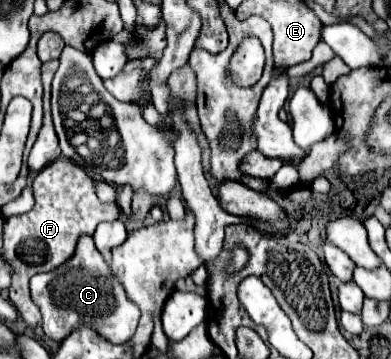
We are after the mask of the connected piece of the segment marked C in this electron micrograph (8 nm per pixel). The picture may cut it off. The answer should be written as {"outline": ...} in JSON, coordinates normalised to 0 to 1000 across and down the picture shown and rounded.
{"outline":[[[225,655],[205,660],[199,694],[189,716],[169,727],[169,738],[153,738],[128,760],[87,766],[77,783],[77,811],[87,844],[107,866],[113,928],[138,950],[159,950],[210,900],[235,900],[246,905],[240,916],[251,916],[281,955],[322,955],[343,933],[358,889],[353,855],[332,844],[312,794],[302,794],[302,777],[286,772],[281,744]]]}

